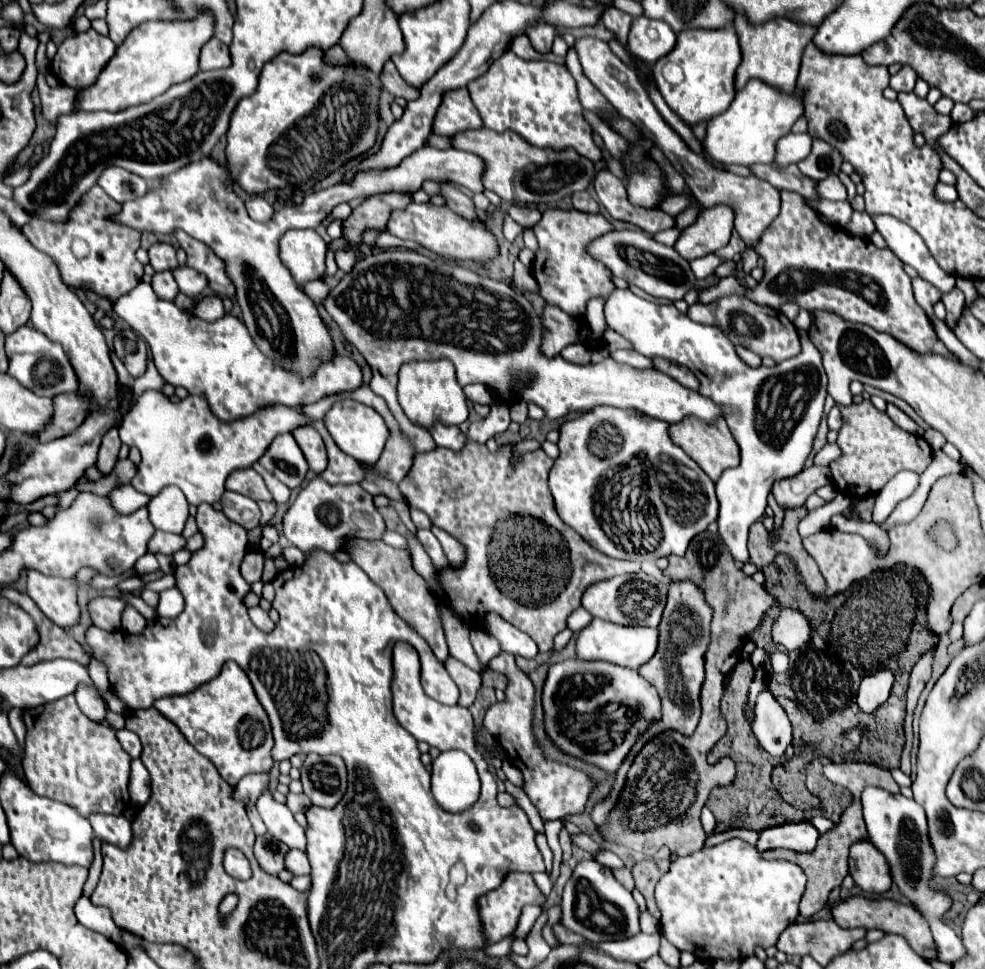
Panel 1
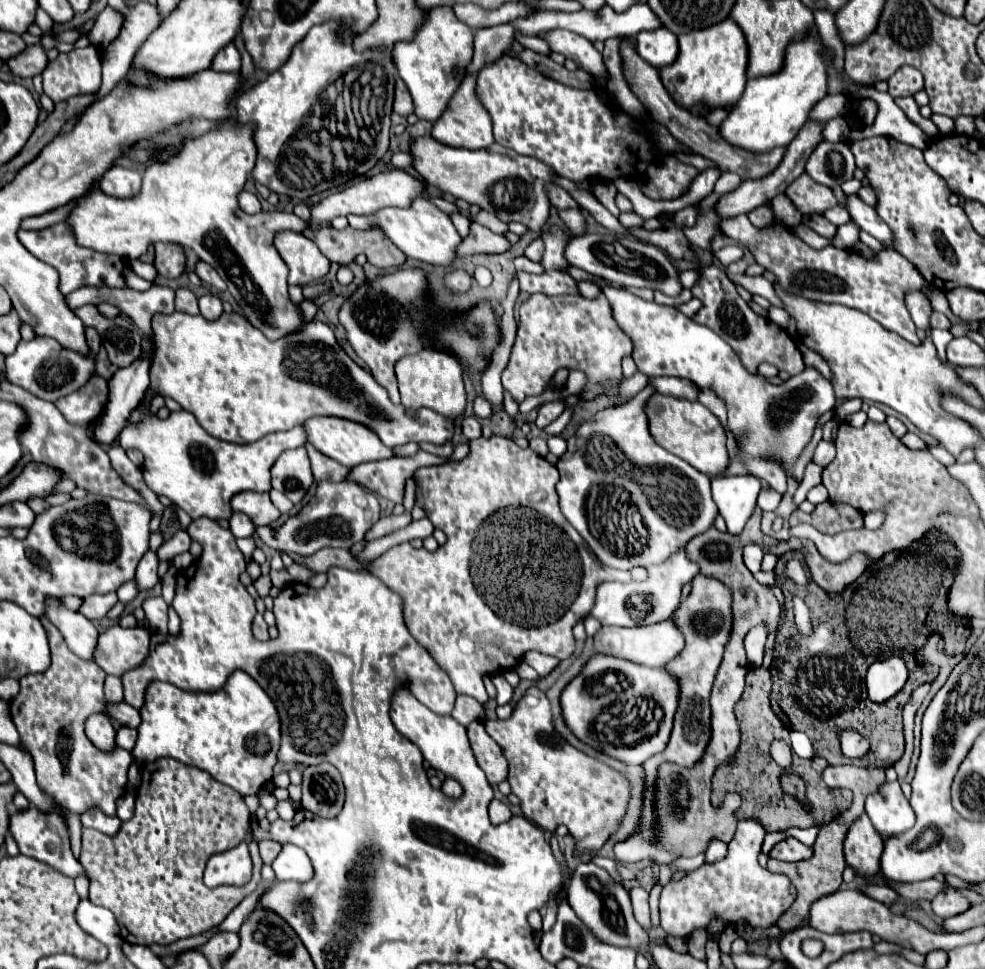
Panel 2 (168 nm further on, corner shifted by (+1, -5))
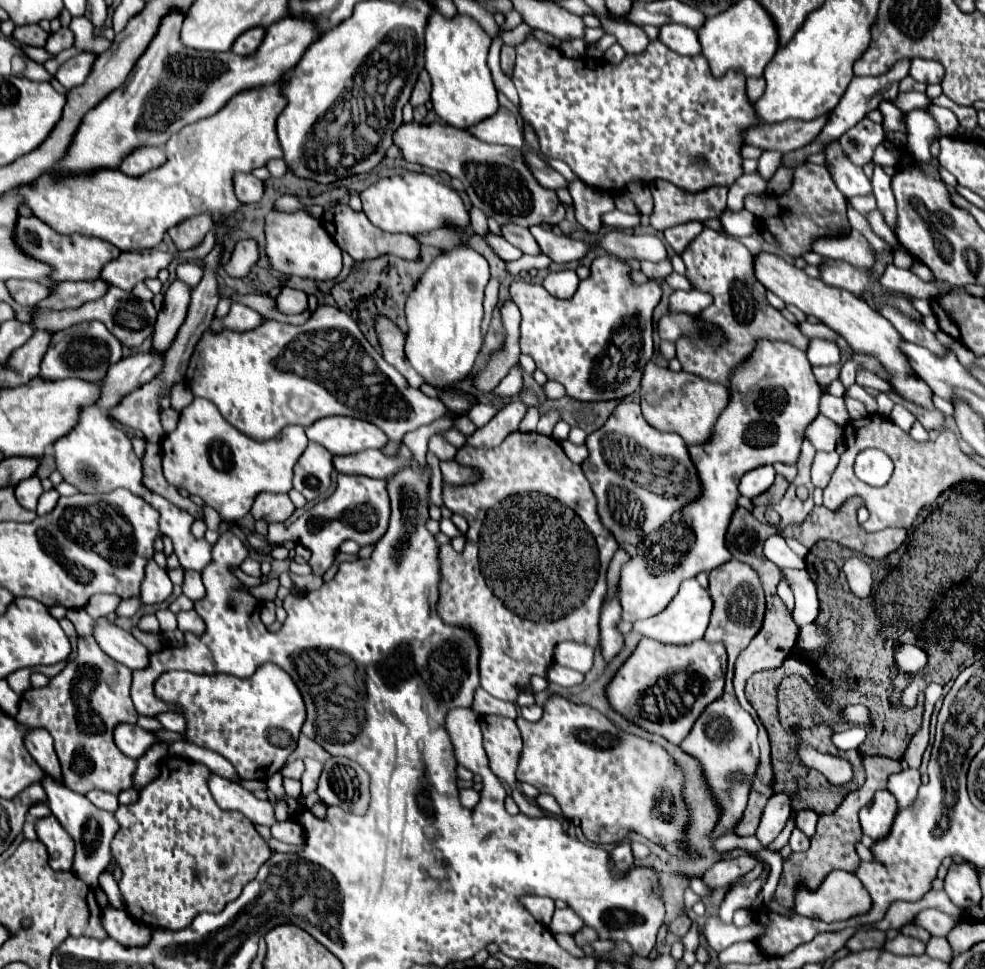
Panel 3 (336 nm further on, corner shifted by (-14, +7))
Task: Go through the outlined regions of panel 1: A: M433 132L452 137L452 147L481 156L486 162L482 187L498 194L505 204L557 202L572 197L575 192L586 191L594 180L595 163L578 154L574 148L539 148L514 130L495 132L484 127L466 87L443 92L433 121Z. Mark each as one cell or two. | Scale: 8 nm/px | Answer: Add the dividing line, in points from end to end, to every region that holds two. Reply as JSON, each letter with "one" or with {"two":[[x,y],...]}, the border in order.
{"A":{"two":[[483,127],[464,129],[451,136]]}}

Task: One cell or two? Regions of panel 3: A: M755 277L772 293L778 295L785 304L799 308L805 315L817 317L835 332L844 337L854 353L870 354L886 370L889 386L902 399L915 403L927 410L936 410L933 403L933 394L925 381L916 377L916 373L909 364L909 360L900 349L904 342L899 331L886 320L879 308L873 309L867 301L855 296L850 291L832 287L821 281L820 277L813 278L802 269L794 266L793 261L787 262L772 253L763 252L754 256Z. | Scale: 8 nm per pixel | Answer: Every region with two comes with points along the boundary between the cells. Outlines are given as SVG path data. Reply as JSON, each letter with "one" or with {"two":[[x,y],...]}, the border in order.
{"A":"one"}

